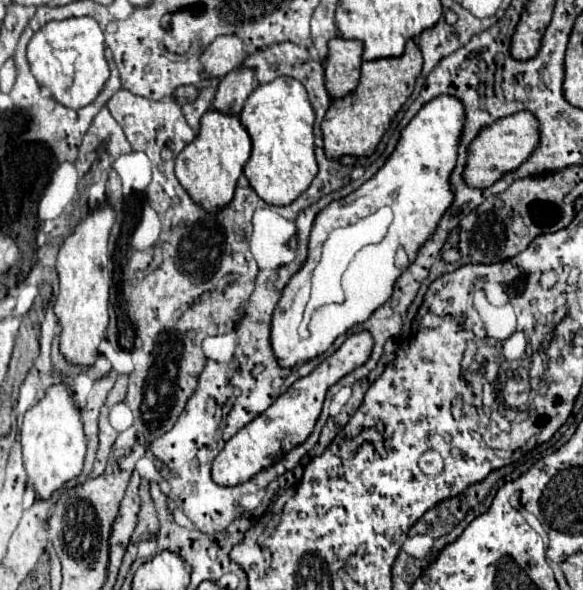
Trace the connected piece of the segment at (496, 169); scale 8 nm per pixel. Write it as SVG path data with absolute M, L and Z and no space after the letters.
M520 111L510 117L498 119L490 127L482 129L480 135L470 145L468 165L464 169L464 179L470 187L490 187L496 183L502 175L516 171L520 163L528 161L528 155L536 149L536 143L540 143L540 123L536 123L536 115L530 111Z

